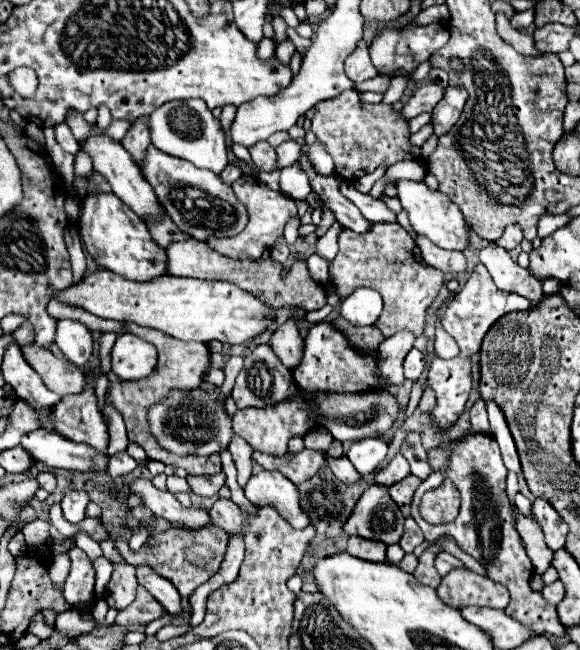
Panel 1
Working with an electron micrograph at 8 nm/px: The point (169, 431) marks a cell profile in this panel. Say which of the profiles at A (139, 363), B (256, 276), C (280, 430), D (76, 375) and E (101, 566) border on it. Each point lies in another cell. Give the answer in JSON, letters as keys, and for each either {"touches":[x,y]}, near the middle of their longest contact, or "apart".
{"A":"apart","B":"apart","C":{"touches":[231,424]},"D":"apart","E":"apart"}

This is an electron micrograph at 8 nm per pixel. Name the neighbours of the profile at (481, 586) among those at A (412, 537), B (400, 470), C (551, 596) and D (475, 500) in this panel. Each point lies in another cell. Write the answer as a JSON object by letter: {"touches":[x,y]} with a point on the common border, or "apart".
{"A":"apart","B":"apart","C":"apart","D":{"touches":[504,587]}}

